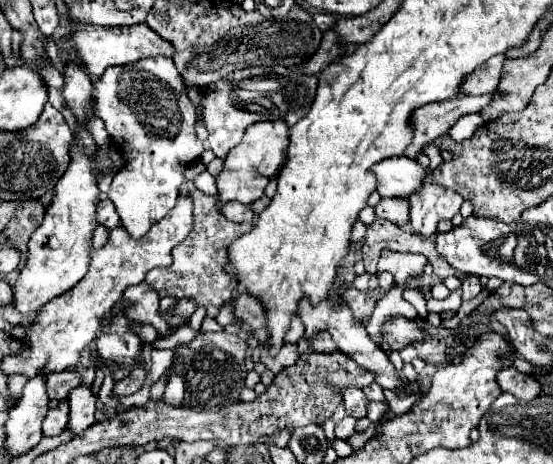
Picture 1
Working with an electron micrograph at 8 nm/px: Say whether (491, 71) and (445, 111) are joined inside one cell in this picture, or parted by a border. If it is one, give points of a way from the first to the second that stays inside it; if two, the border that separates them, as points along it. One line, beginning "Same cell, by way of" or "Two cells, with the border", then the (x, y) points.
Two cells, with the border (463, 93), (465, 95), (477, 96), (492, 93), (493, 91), (498, 90)

